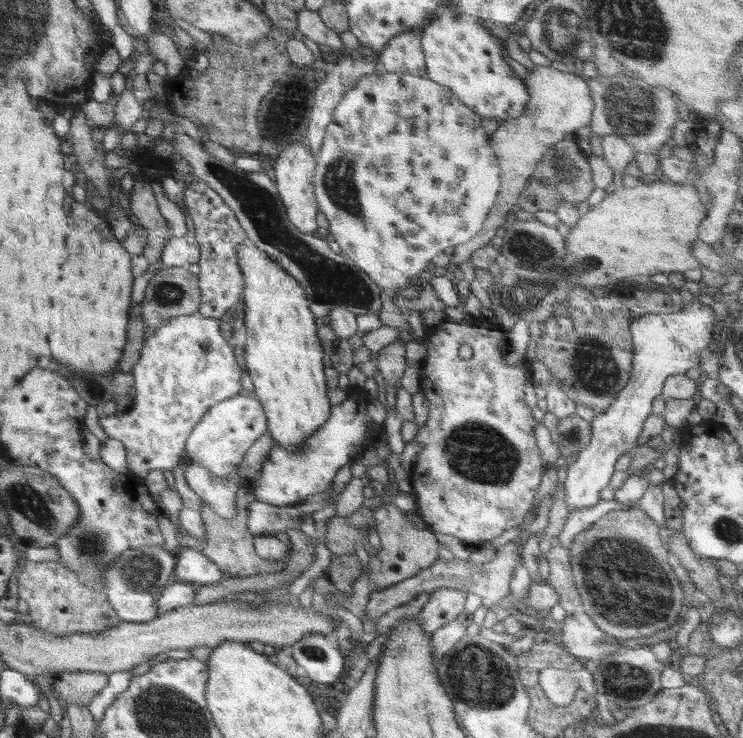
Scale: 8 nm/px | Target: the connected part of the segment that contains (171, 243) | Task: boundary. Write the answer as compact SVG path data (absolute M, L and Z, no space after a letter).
M190 229L184 237L171 236L160 257L161 267L189 266L200 258L200 247L195 239L195 231Z

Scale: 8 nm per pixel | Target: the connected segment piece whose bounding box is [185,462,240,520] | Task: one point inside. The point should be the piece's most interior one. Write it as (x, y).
(220, 494)

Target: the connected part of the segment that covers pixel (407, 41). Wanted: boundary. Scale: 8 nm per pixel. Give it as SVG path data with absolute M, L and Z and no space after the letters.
M426 25L418 30L408 30L408 32L402 32L392 38L384 48L380 51L380 61L384 65L387 72L390 73L409 73L414 76L427 77L427 69L425 66L424 52L422 52L422 31L426 28Z

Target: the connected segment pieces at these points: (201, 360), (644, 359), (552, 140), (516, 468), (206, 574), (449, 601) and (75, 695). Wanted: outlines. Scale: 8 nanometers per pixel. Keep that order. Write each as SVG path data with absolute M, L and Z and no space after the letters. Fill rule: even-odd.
M200 313L171 318L155 329L151 337L146 337L140 352L140 358L131 372L136 394L133 408L119 416L115 414L100 419L99 424L110 439L122 442L128 472L144 480L152 470L162 470L169 474L179 464L187 437L203 414L214 404L239 395L243 388L240 381L242 366L238 365L234 349L220 331L219 319L206 318Z
M694 298L685 301L682 310L674 310L670 314L648 314L631 324L632 372L614 403L604 413L596 414L591 422L590 443L572 459L564 482L564 504L569 513L592 508L600 502L600 491L607 487L615 474L617 461L636 449L654 398L662 393L666 378L700 367L700 360L704 358L700 354L712 341L715 320L712 308Z
M537 66L524 80L530 102L522 116L502 122L489 139L490 148L494 151L497 165L501 168L500 190L494 207L490 210L483 227L467 243L454 247L450 262L461 264L467 262L479 248L486 246L495 236L500 226L506 226L508 212L517 208L520 192L528 184L528 178L534 174L538 160L564 140L566 134L575 134L582 126L590 125L594 100L589 82L571 72L560 72L554 68Z
M476 319L472 322L462 320L461 322L453 322L447 320L440 326L433 328L428 337L428 342L424 342L426 346L426 356L420 365L421 369L421 390L424 396L430 403L430 413L425 426L420 427L419 432L413 441L418 441L422 450L417 454L417 461L411 469L411 485L416 499L416 509L422 517L426 526L432 531L437 531L445 535L452 535L464 544L472 546L479 545L481 542L491 542L495 538L502 535L508 528L514 528L523 523L526 514L532 509L535 494L541 484L541 479L545 474L542 454L540 448L537 446L535 438L535 429L538 426L532 410L526 404L525 390L526 382L530 379L530 365L528 361L522 360L516 365L508 365L504 363L504 356L510 350L510 343L506 339L506 331L503 329L494 330L482 326L481 319ZM468 345L473 350L473 355L470 359L464 360L458 355L460 346Z
M187 548L176 555L173 575L178 581L195 583L197 586L218 584L224 580L224 573L212 560L196 550Z
M438 588L418 613L418 624L426 636L432 636L444 624L462 616L467 592L454 588Z
M66 672L55 678L53 688L64 704L87 706L106 687L107 680L105 673Z

